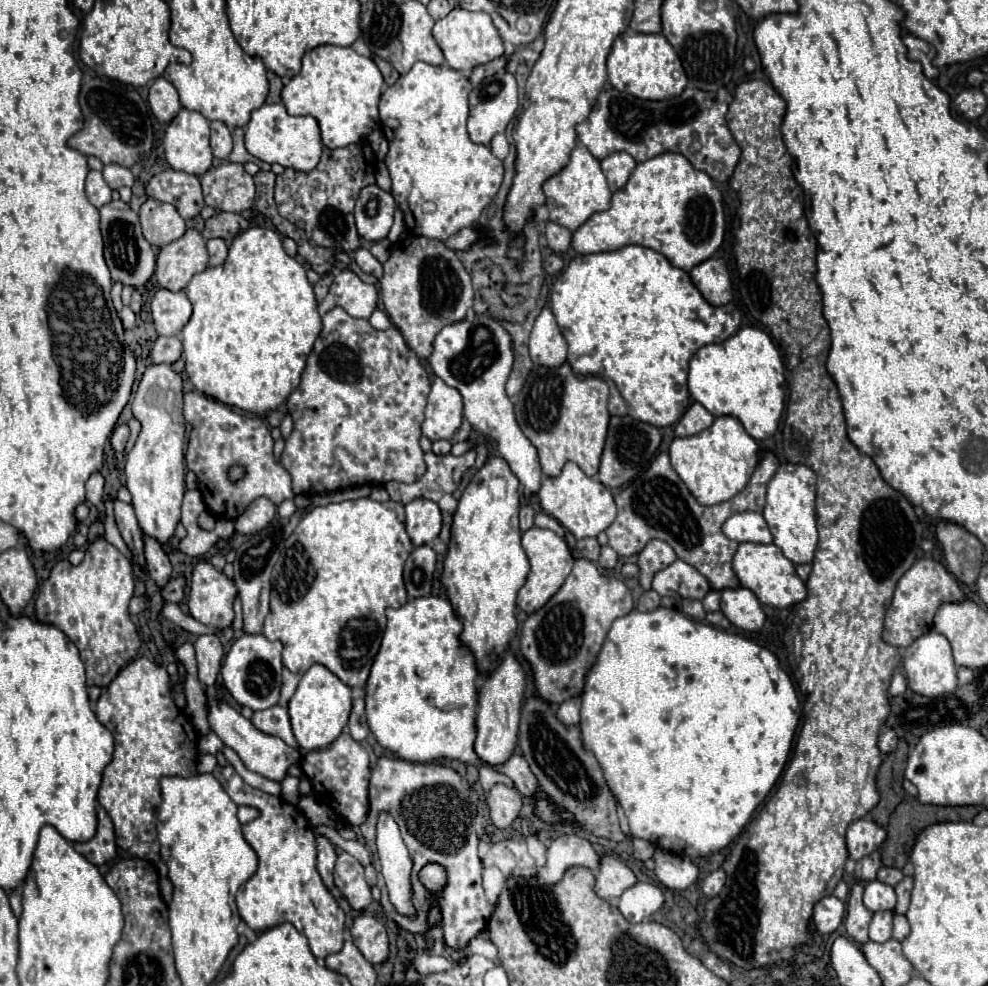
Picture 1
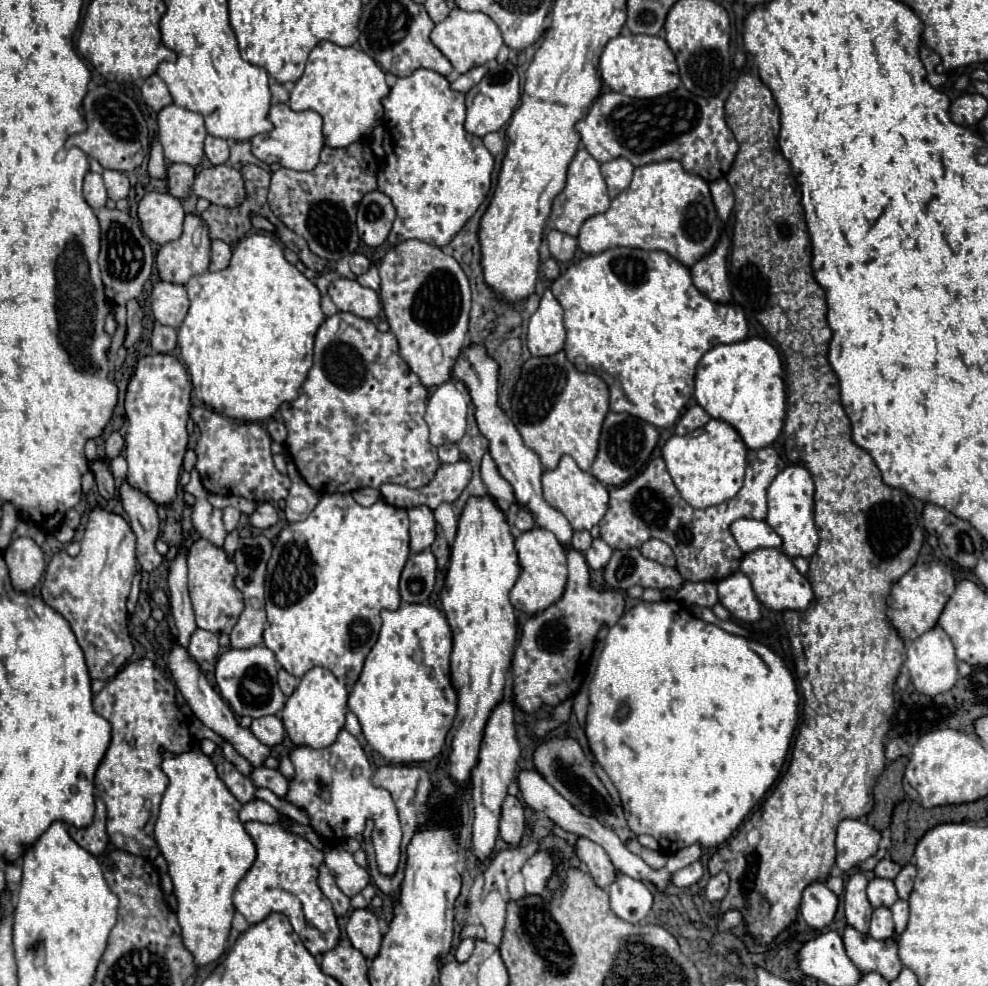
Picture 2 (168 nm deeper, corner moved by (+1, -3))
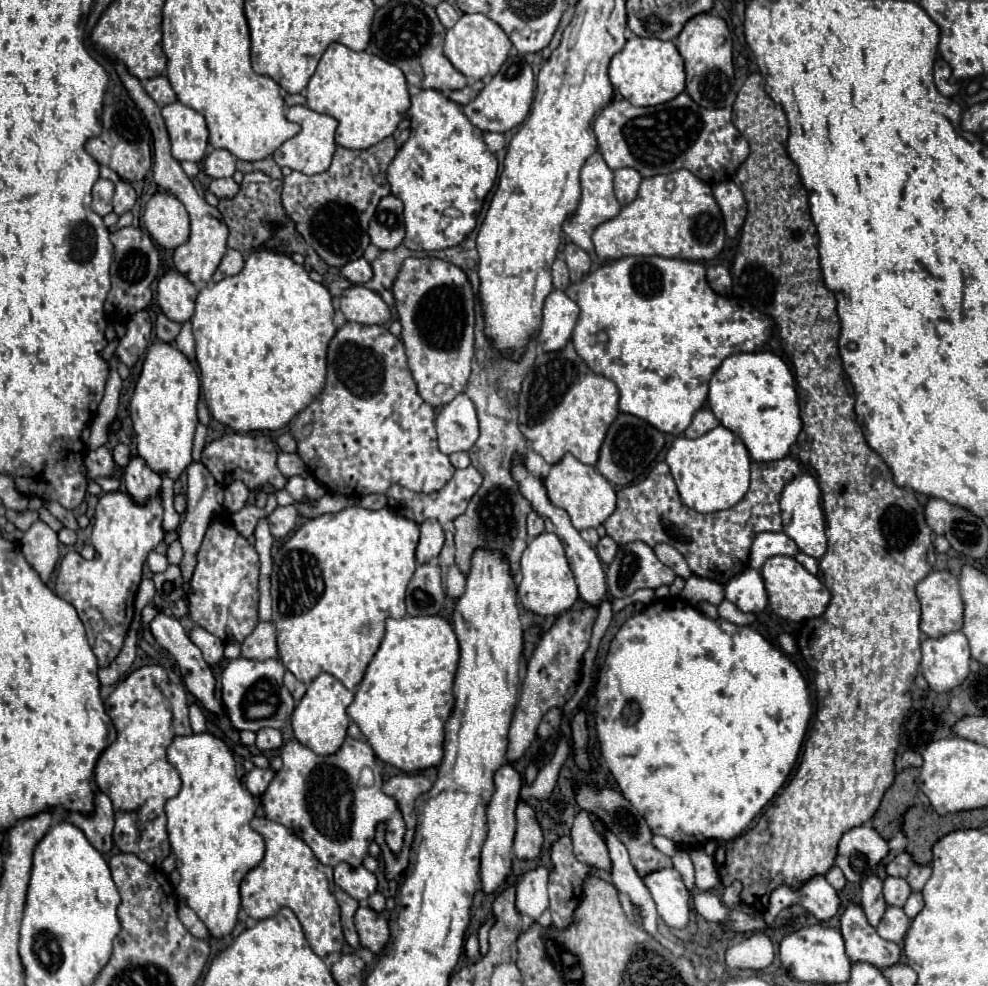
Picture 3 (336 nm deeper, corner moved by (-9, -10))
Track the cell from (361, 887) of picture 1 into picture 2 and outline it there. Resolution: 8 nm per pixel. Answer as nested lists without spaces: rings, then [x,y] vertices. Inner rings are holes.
[[[340,845],[326,849],[324,863],[332,871],[332,875],[336,877],[336,885],[340,887],[340,891],[348,897],[354,897],[370,883],[368,871],[364,867],[360,867],[354,861],[354,857],[346,849],[342,849]]]

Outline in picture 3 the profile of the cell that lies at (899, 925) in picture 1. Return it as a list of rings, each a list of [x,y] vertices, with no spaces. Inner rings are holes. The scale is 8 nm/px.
[[[912,892],[910,894],[910,898],[906,900],[906,904],[904,904],[904,912],[906,912],[906,916],[912,920],[912,918],[916,918],[916,914],[922,910],[922,906],[924,906],[924,902],[922,902],[922,894],[918,894],[918,892]]]

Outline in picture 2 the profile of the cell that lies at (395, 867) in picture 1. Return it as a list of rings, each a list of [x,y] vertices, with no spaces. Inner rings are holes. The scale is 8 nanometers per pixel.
[[[342,729],[338,733],[338,739],[330,747],[294,747],[290,755],[294,763],[294,779],[288,781],[288,795],[284,795],[284,799],[300,807],[302,811],[314,811],[314,815],[308,815],[308,819],[312,823],[312,829],[326,841],[342,841],[346,837],[360,841],[364,823],[372,819],[374,830],[371,840],[378,868],[384,875],[392,875],[400,861],[402,841],[398,811],[390,793],[382,787],[372,785],[372,767],[358,739],[346,729]],[[356,765],[362,767],[362,775],[354,779],[352,773]]]

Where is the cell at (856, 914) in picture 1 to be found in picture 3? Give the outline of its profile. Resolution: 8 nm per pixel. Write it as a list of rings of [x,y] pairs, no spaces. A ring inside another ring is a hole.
[[[868,876],[860,890],[860,906],[868,918],[870,926],[878,926],[886,912],[886,902],[882,896],[882,880],[878,876]]]

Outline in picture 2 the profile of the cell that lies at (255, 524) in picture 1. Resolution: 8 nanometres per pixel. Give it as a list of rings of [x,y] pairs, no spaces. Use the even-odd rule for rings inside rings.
[[[260,503],[254,511],[254,515],[250,515],[250,523],[260,529],[268,529],[276,521],[278,521],[278,509],[274,503]]]

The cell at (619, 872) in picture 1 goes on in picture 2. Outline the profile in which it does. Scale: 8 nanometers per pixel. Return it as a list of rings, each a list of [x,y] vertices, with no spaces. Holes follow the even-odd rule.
[[[578,837],[576,855],[586,865],[586,869],[590,871],[590,875],[594,877],[598,887],[606,887],[614,881],[616,869],[600,845],[596,845],[594,841],[590,841],[586,837]]]

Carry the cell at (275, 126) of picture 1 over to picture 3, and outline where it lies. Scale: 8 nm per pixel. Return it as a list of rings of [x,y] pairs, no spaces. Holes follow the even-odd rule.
[[[292,106],[286,114],[286,118],[290,122],[296,122],[300,124],[300,132],[286,140],[274,154],[274,162],[280,164],[280,166],[288,166],[290,170],[298,170],[302,174],[320,174],[320,172],[326,172],[328,166],[330,166],[330,160],[332,160],[332,154],[336,150],[336,144],[334,144],[334,130],[336,130],[336,120],[328,114],[318,114],[318,112],[312,112],[310,108],[306,106]]]

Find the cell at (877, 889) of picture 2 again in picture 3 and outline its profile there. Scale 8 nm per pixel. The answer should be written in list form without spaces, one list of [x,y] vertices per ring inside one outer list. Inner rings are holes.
[[[890,876],[884,880],[884,890],[882,892],[884,892],[886,904],[888,906],[898,906],[898,908],[902,908],[904,902],[908,900],[908,896],[912,894],[912,890],[910,890],[910,886],[904,878],[890,878]]]

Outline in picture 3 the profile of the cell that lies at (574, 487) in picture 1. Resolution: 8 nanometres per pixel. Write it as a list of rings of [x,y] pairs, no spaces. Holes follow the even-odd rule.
[[[566,454],[558,464],[552,466],[550,474],[544,478],[544,486],[548,490],[550,502],[558,508],[564,508],[570,514],[572,526],[576,530],[598,528],[616,508],[616,492],[612,484],[594,466],[582,464],[572,454]]]

